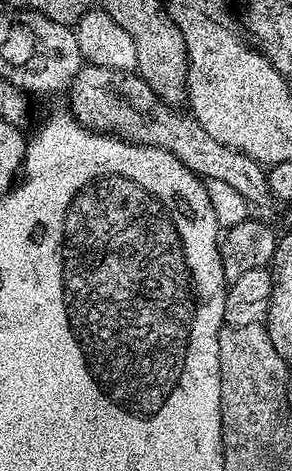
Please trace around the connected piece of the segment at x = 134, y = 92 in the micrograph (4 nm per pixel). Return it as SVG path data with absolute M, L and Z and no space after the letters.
M84 63L71 81L69 95L70 115L85 127L104 134L114 134L120 140L129 140L132 144L169 150L204 181L216 180L234 186L252 205L271 196L264 165L241 150L230 149L217 142L208 131L201 128L193 115L170 108L164 97L153 94L153 90L149 90L147 83L135 72Z

